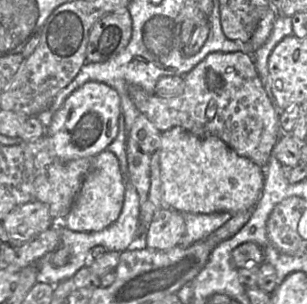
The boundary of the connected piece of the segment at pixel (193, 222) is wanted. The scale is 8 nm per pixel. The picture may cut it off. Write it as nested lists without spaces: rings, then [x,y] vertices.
[[[230,212],[211,214],[183,213],[186,230],[179,242],[179,247],[188,247],[207,237],[228,222],[233,215]]]

